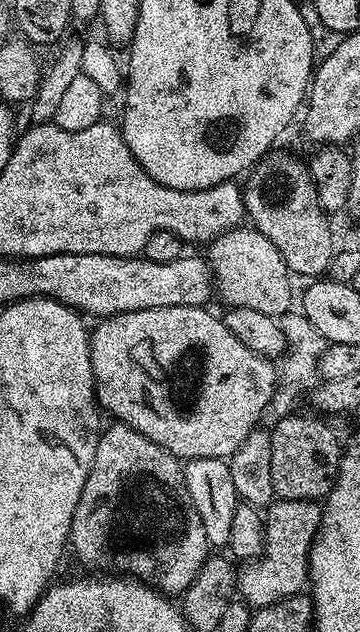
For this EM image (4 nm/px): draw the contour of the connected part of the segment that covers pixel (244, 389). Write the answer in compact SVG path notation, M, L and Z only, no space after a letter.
M161 306L157 310L137 310L136 312L126 312L120 316L108 316L100 319L99 324L90 333L91 338L91 372L95 376L95 399L99 402L99 407L104 413L107 412L120 424L128 424L133 430L145 434L157 446L161 446L167 452L172 452L174 456L182 458L184 461L196 460L197 458L230 458L232 454L249 438L249 434L255 428L260 427L263 414L270 409L271 399L274 398L276 390L277 368L268 357L257 354L241 342L241 338L233 338L229 330L223 325L222 319L218 315L207 312L206 307L194 308L193 306Z

